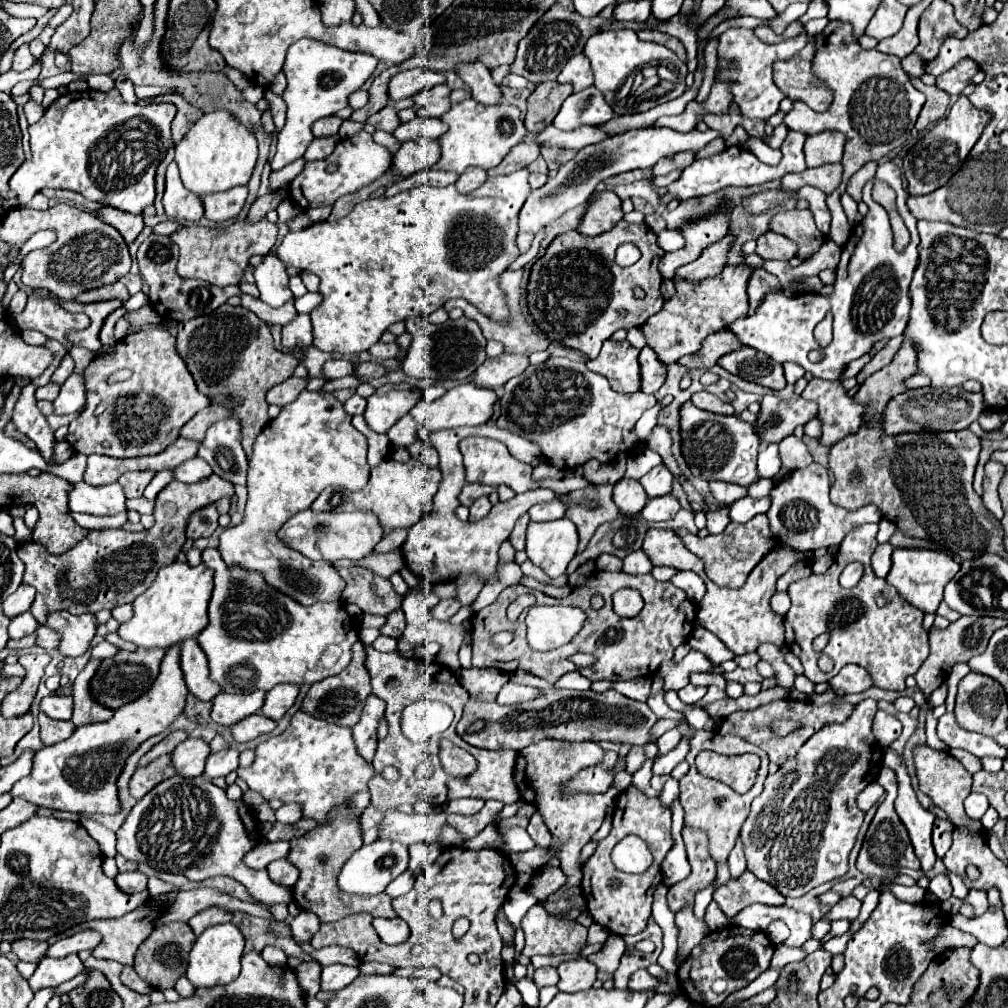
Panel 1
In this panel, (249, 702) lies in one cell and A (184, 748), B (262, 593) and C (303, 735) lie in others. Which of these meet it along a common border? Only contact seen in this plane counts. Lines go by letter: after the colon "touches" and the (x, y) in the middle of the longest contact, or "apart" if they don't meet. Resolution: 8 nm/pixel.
A: apart
B: touches (245, 692)
C: apart

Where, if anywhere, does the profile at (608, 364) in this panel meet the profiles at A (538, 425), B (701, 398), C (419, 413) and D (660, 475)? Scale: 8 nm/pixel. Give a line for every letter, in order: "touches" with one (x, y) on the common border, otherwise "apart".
A: touches (608, 381)
B: apart
C: apart
D: apart

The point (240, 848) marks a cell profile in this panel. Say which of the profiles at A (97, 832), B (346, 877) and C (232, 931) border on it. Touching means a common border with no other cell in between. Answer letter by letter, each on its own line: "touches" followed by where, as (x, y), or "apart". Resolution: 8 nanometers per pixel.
A: touches (115, 844)
B: apart
C: apart

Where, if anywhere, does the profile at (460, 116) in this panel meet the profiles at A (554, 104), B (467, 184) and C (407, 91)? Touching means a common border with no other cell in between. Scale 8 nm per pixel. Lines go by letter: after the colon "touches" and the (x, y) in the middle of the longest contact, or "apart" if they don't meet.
A: touches (524, 126)
B: touches (474, 166)
C: apart

